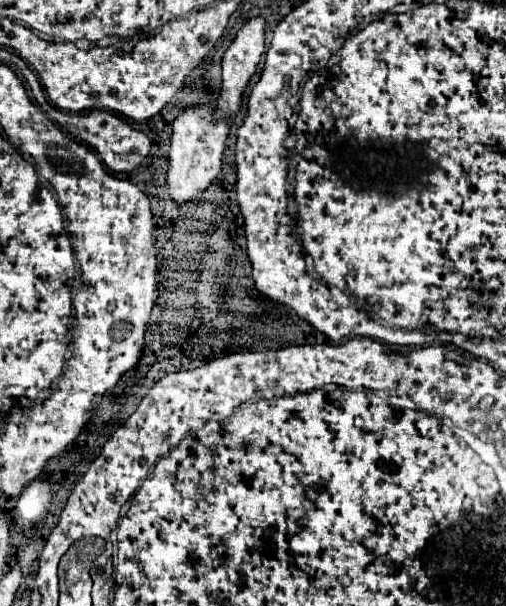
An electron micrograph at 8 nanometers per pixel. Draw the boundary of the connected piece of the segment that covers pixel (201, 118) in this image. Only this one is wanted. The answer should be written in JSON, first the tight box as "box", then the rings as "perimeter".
{"box":[166,101,228,205],"perimeter":[[[216,101],[206,105],[188,107],[180,113],[172,125],[172,143],[168,155],[168,171],[166,171],[166,189],[174,205],[184,205],[190,201],[200,201],[202,193],[212,185],[222,169],[222,153],[226,147],[228,129],[226,123],[212,123],[212,115],[216,111]]]}

